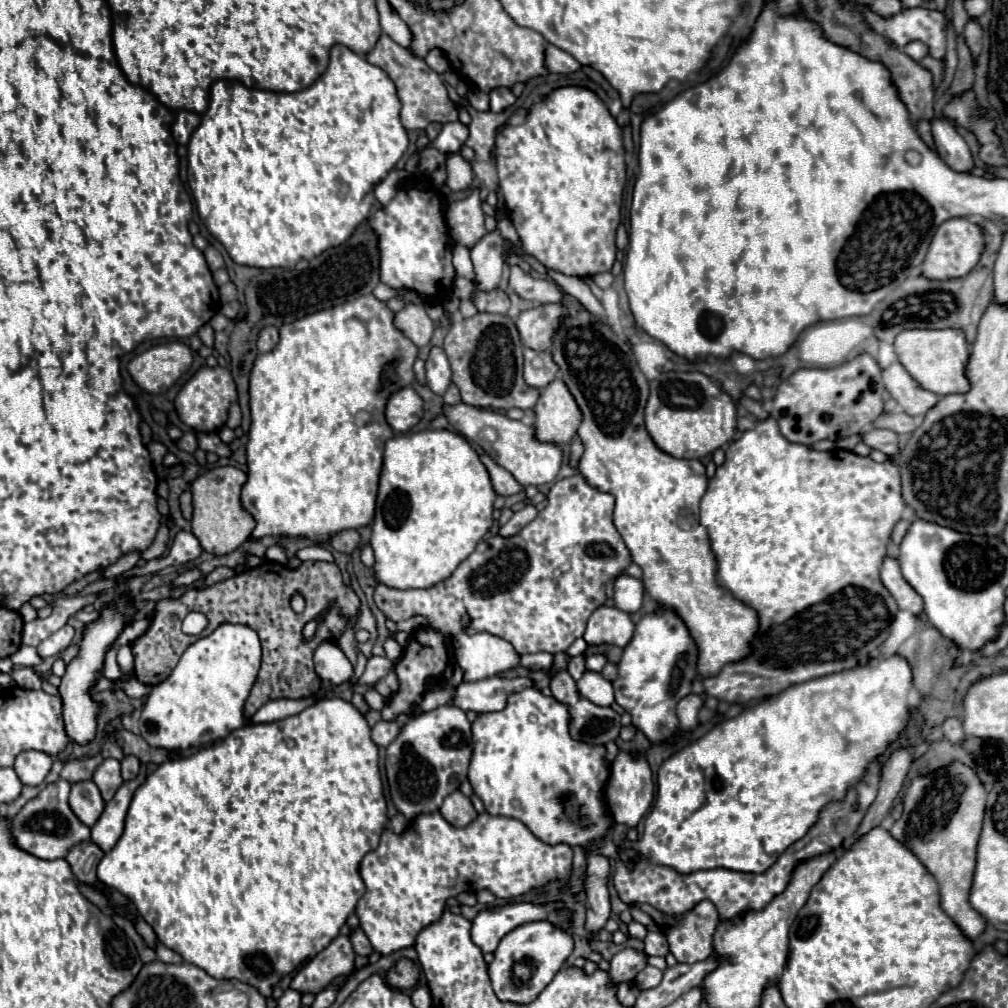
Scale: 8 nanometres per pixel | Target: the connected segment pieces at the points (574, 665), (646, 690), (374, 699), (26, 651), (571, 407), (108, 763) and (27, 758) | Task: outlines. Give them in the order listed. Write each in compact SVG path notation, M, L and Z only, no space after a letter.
M575 656L573 660L569 660L569 670L567 670L575 680L579 680L585 672L585 658L583 656Z
M659 610L639 620L635 626L635 636L625 646L623 658L617 664L619 676L613 682L613 688L615 702L631 714L633 726L641 730L653 744L665 742L679 728L675 708L677 702L691 692L695 664L697 646L675 612Z
M369 688L369 690L363 694L363 698L365 698L367 706L373 708L373 710L381 710L381 708L385 706L385 698L383 698L375 688Z
M21 646L13 656L11 656L13 664L17 666L29 666L29 668L37 668L43 664L43 658L37 654L37 650L33 646Z
M553 380L549 388L543 388L539 394L539 400L535 404L535 438L539 442L563 446L567 444L579 424L581 424L581 410L577 408L577 402L561 384L561 380Z
M107 758L101 766L97 766L97 770L93 772L93 782L97 784L103 800L109 802L113 798L113 794L117 792L117 788L123 784L121 770L119 770L119 760Z
M27 750L15 758L15 772L25 786L39 786L49 774L51 764L53 764L51 756L45 756L43 752L37 750Z

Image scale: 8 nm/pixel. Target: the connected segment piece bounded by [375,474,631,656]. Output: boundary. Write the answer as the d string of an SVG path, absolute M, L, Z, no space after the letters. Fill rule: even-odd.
M575 474L551 486L547 506L519 534L509 538L491 536L479 542L471 556L465 558L447 580L435 584L433 588L393 590L377 584L375 604L393 622L421 614L429 618L433 628L441 628L447 636L455 636L457 632L489 632L511 642L521 656L535 652L557 654L565 652L577 638L583 636L591 612L607 600L607 580L621 574L629 564L631 554L613 526L613 496L591 488L583 476ZM465 612L471 616L469 628L461 626L461 616Z

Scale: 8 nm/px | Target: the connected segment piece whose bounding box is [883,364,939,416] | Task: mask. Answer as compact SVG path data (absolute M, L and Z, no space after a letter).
M901 364L883 370L883 382L889 394L909 416L925 416L939 402L939 396L921 388L921 384L917 384Z

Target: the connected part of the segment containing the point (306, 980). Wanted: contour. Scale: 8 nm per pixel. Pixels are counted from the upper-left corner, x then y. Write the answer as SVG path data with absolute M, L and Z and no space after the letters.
M337 936L323 952L311 958L291 982L299 992L319 992L337 976L351 976L355 968L355 952L347 936Z

